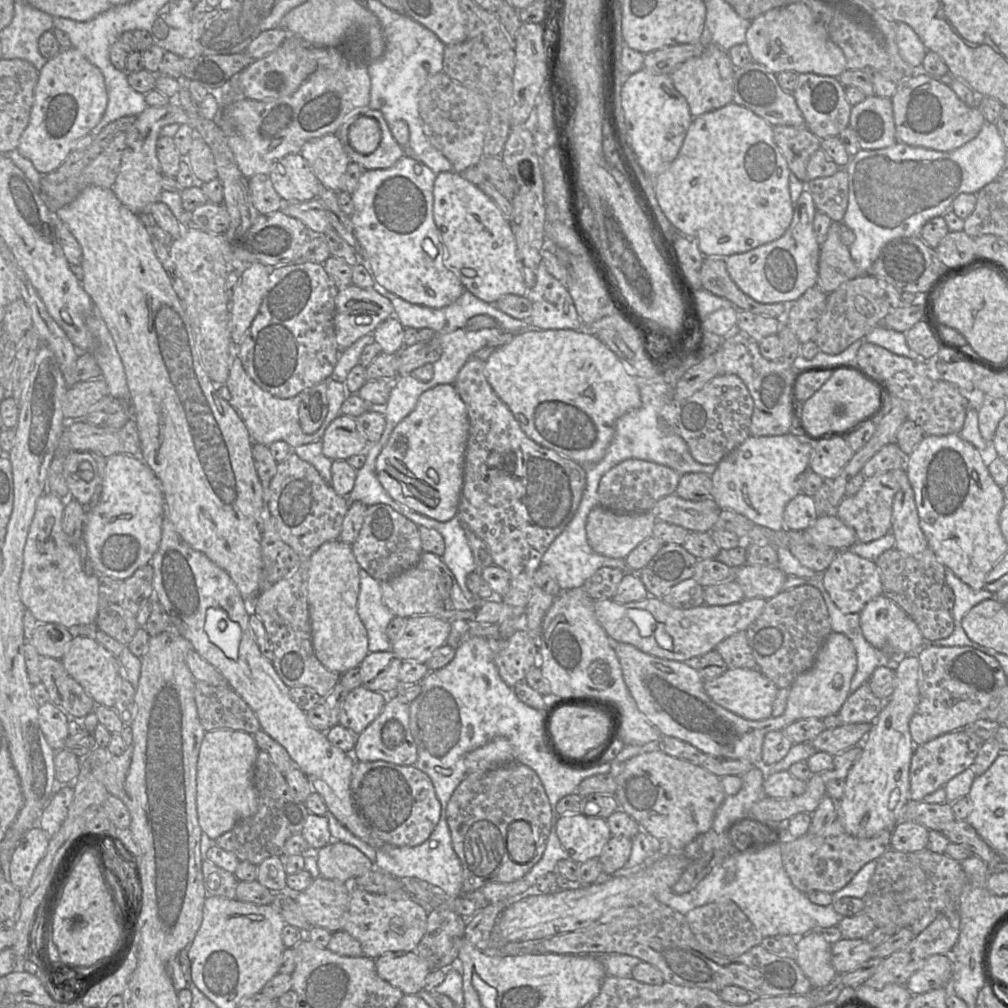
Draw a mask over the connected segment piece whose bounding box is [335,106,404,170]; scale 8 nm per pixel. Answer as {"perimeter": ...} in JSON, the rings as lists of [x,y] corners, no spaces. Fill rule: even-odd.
{"perimeter":[[[369,106],[361,110],[356,110],[347,116],[335,135],[337,135],[340,140],[350,162],[360,165],[364,170],[388,169],[404,155],[403,147],[393,138],[381,112],[371,109]],[[360,116],[374,118],[377,120],[381,130],[379,146],[369,155],[359,154],[353,150],[348,142],[349,127]]]}

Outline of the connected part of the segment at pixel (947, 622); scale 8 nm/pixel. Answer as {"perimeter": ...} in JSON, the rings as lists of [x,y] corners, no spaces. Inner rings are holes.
{"perimeter":[[[894,547],[883,552],[875,563],[879,568],[883,595],[899,605],[914,620],[926,641],[945,639],[953,633],[952,612],[943,602],[946,567],[936,559],[931,548],[909,555]]]}

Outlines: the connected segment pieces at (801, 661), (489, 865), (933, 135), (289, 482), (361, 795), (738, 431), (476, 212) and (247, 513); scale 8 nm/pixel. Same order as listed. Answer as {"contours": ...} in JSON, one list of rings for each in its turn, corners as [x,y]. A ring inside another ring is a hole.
{"contours":[[[[802,585],[766,600],[763,612],[746,629],[746,638],[756,668],[783,689],[789,688],[799,675],[814,665],[831,632],[830,616],[821,592],[812,585]]],[[[513,762],[484,773],[468,773],[454,790],[446,811],[452,846],[463,869],[462,893],[524,877],[543,856],[551,831],[551,817],[551,806],[543,784],[530,767]],[[516,820],[529,823],[535,839],[535,855],[525,864],[514,862],[506,848],[508,827]]],[[[922,71],[897,85],[891,97],[897,142],[936,151],[952,151],[974,139],[986,120],[978,107],[969,107],[950,86]]],[[[292,452],[284,461],[277,463],[277,471],[269,485],[268,510],[274,518],[278,534],[302,559],[309,559],[323,543],[339,539],[343,519],[351,502],[338,495],[310,463]]],[[[386,761],[361,762],[353,766],[351,795],[354,806],[371,834],[396,847],[415,847],[427,841],[437,826],[441,816],[441,804],[436,796],[430,777],[414,765],[402,766]]],[[[719,374],[685,399],[679,415],[679,430],[692,457],[701,464],[717,465],[750,436],[753,407],[747,386],[735,374]]],[[[455,171],[436,175],[433,197],[433,218],[445,248],[446,267],[457,276],[464,288],[490,304],[505,294],[525,296],[528,288],[519,268],[516,239],[510,222],[497,205],[477,185]]],[[[88,186],[70,204],[60,208],[56,214],[67,225],[82,248],[80,266],[83,269],[83,279],[81,285],[92,300],[95,310],[105,322],[121,358],[130,392],[129,402],[132,418],[136,423],[139,435],[139,456],[161,483],[165,498],[165,516],[172,522],[176,532],[189,547],[202,552],[219,568],[226,571],[237,586],[243,599],[248,603],[253,603],[260,594],[260,577],[263,566],[261,539],[264,530],[264,493],[254,467],[252,457],[253,442],[237,411],[227,401],[217,396],[212,381],[199,361],[195,349],[194,334],[184,311],[184,306],[172,287],[169,275],[155,255],[150,234],[138,214],[123,205],[111,188]]]]}

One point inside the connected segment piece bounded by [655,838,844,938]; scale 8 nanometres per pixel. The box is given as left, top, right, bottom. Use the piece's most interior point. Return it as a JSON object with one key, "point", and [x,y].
{"point":[762,889]}

